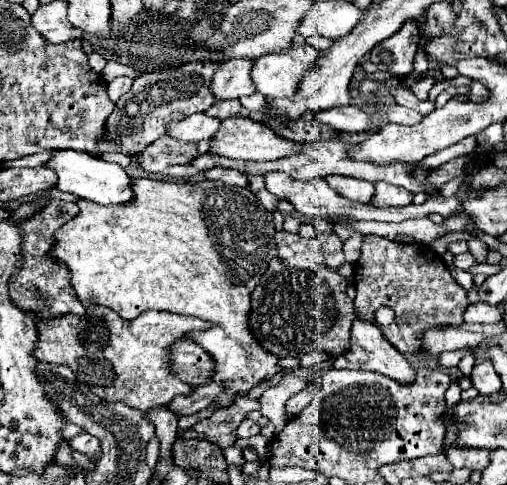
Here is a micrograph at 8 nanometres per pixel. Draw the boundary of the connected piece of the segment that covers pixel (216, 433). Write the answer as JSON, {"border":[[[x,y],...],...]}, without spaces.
{"border":[[[238,398],[230,408],[216,410],[210,418],[198,422],[192,430],[198,434],[204,434],[206,440],[218,444],[222,450],[232,446],[236,442],[236,428],[240,422],[248,416],[248,412],[260,410],[260,402],[254,398]]]}

